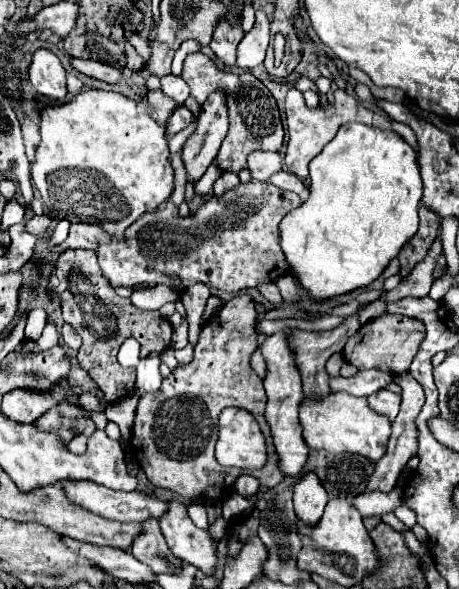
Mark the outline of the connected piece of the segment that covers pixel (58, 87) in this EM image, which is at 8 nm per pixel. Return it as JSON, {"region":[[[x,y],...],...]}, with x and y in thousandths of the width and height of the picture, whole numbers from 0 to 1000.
{"region":[[[83,83],[74,90],[70,110],[65,110],[65,141],[74,151],[105,165],[118,175],[135,175],[144,168],[144,124],[131,107],[131,100],[105,87],[105,83]]]}

